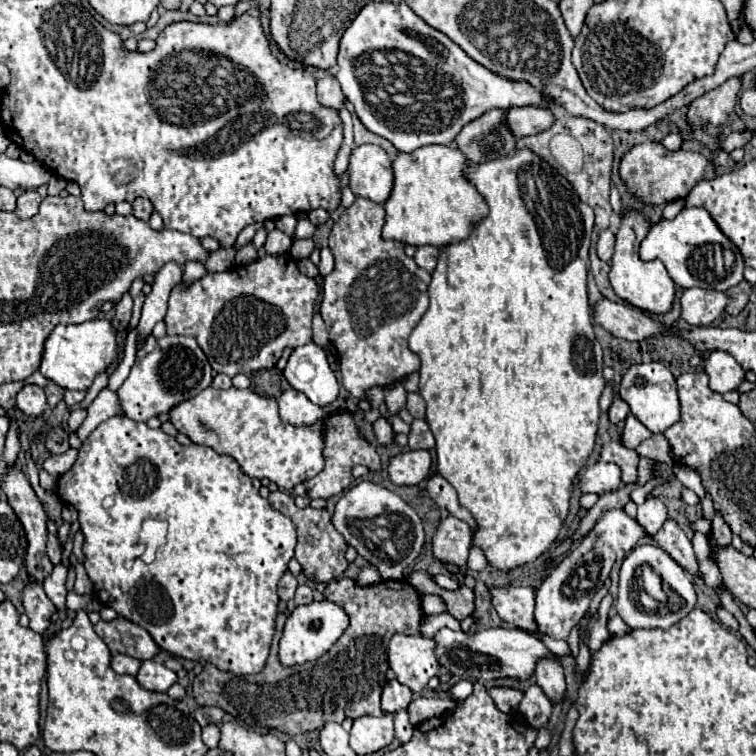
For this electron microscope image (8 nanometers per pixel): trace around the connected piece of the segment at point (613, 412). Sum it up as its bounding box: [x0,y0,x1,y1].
[610,396,630,424]

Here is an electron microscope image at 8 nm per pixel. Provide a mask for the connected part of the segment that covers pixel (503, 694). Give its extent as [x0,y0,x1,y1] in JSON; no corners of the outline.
[490,688,522,712]

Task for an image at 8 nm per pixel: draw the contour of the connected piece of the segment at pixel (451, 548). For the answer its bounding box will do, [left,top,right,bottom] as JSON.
[432,516,472,566]

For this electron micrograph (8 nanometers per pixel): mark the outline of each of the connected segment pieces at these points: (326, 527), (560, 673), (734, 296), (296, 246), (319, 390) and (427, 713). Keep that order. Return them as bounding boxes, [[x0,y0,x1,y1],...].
[[268,490,348,584],[534,656,566,700],[726,280,750,316],[290,238,314,260],[284,342,340,408],[408,696,460,726]]

